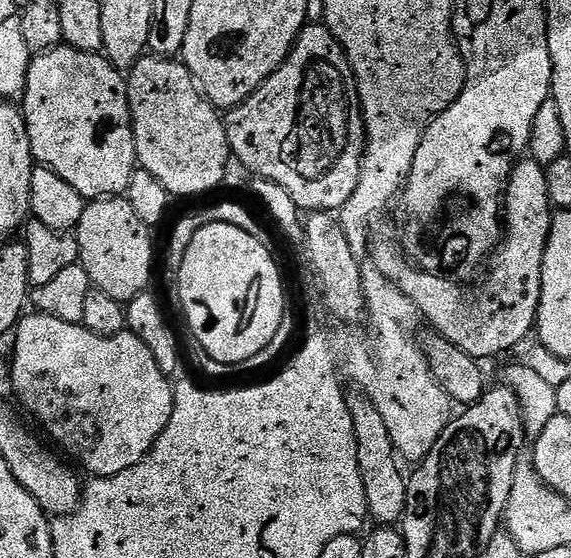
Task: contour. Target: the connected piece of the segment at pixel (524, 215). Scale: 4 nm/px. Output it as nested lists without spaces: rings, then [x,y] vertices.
[[[520,160],[511,170],[505,194],[505,236],[499,248],[489,258],[491,270],[475,286],[458,285],[450,276],[428,273],[427,270],[416,267],[396,242],[394,245],[391,241],[376,240],[369,249],[370,256],[375,256],[374,268],[379,269],[383,276],[389,278],[415,304],[422,320],[426,324],[428,321],[430,328],[440,333],[446,341],[461,347],[461,351],[476,359],[495,357],[498,353],[510,354],[515,343],[533,332],[535,316],[539,314],[541,263],[545,259],[545,243],[549,239],[553,206],[549,199],[549,187],[545,187],[544,166],[527,160]]]

